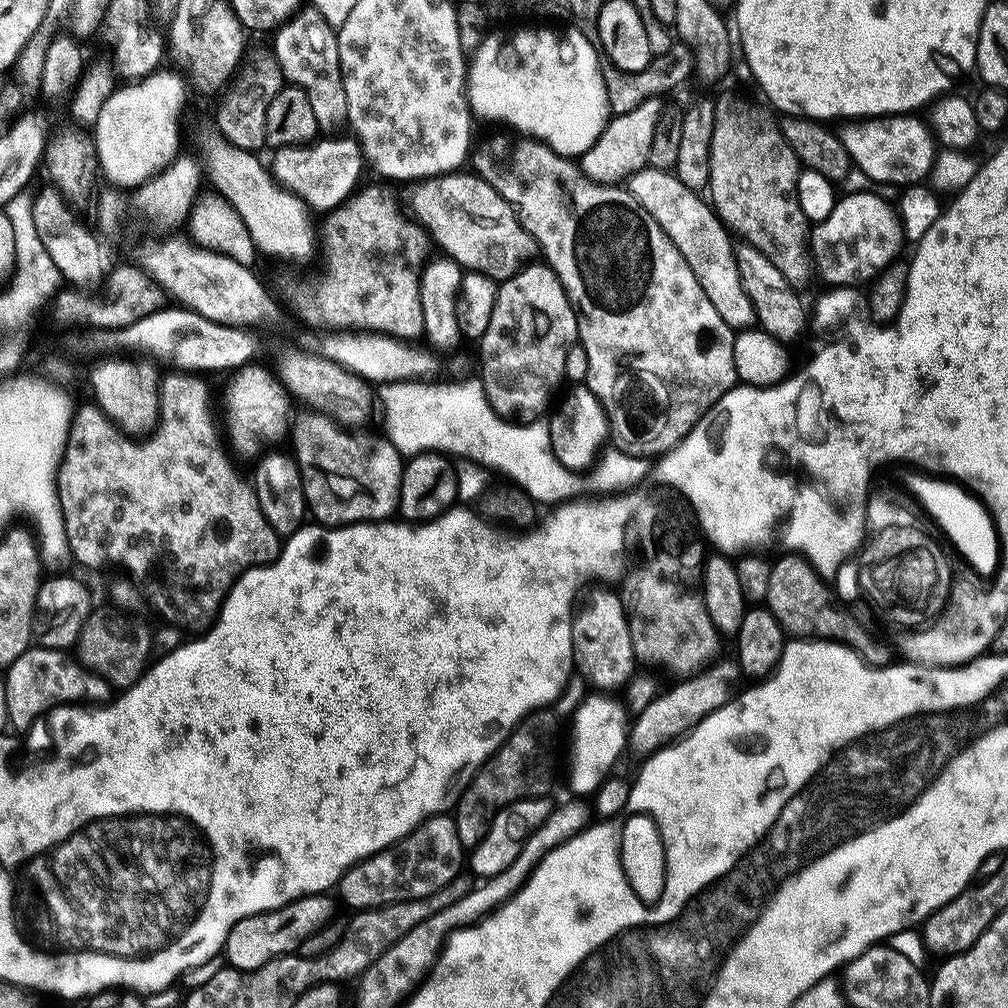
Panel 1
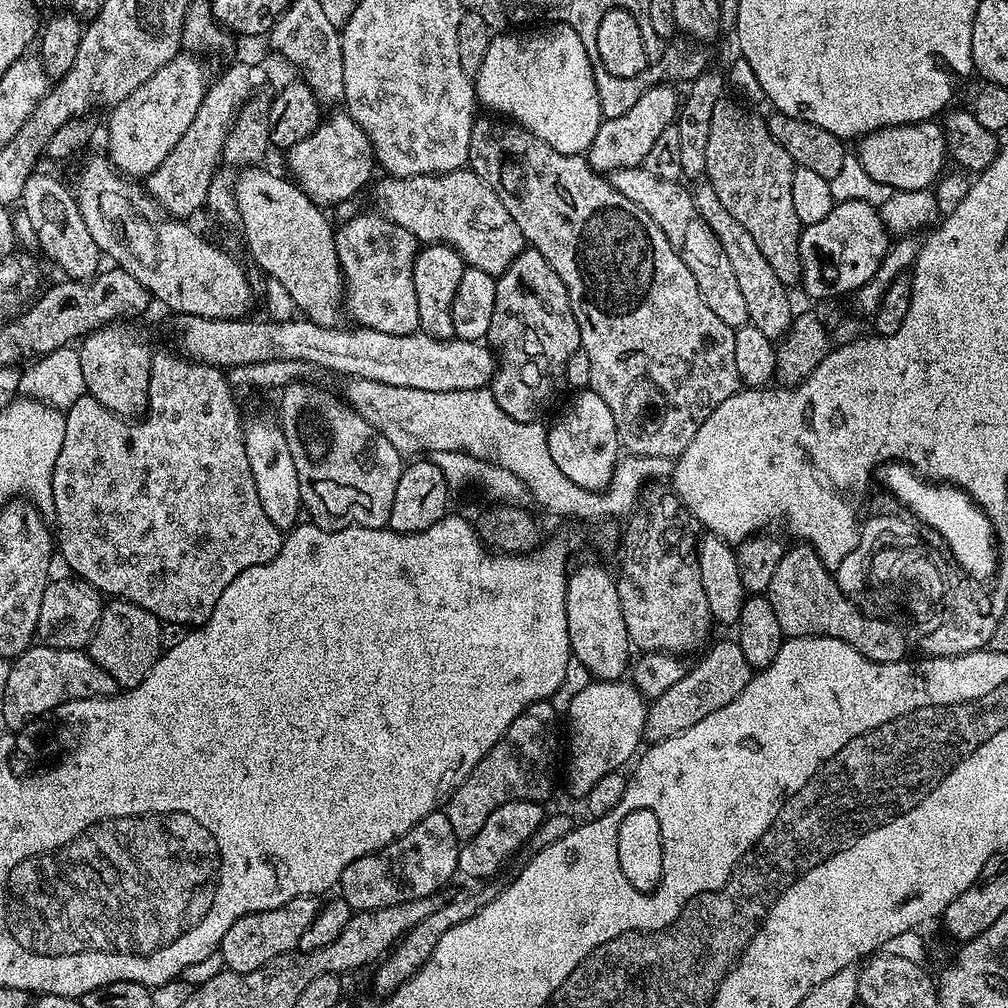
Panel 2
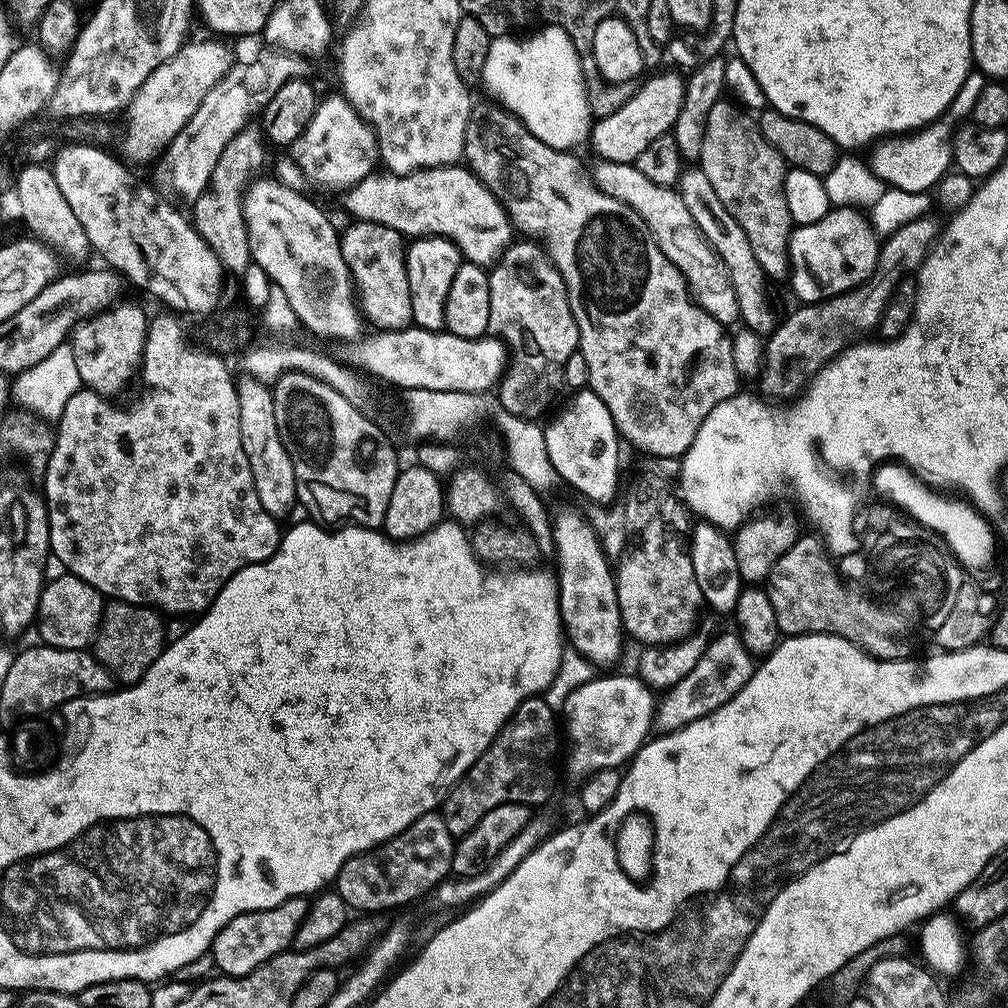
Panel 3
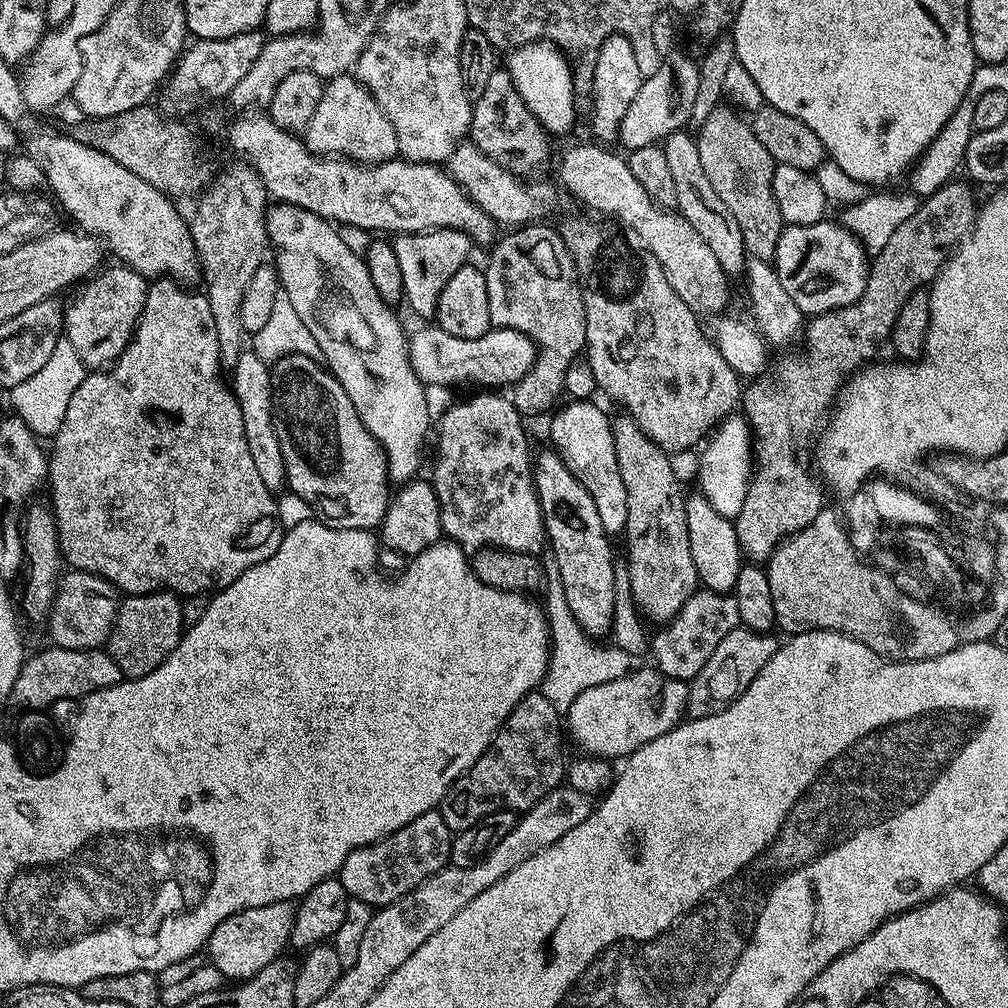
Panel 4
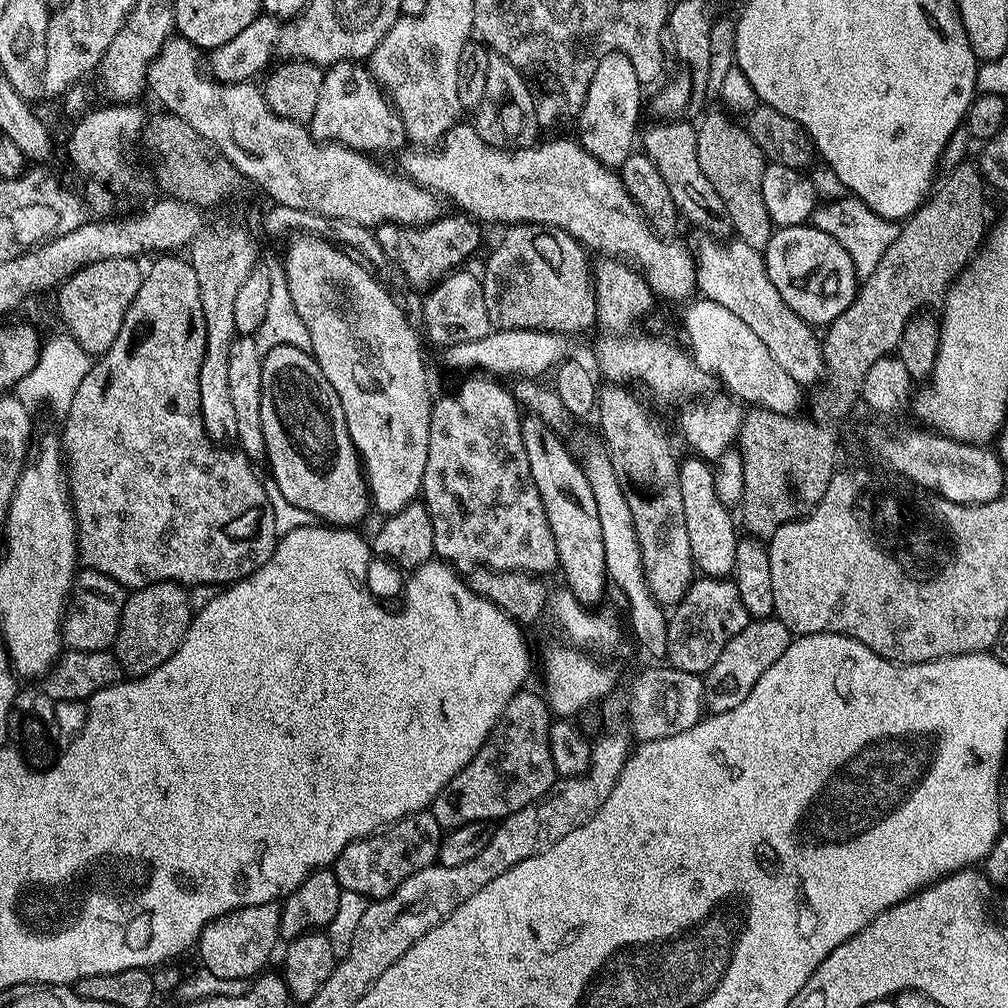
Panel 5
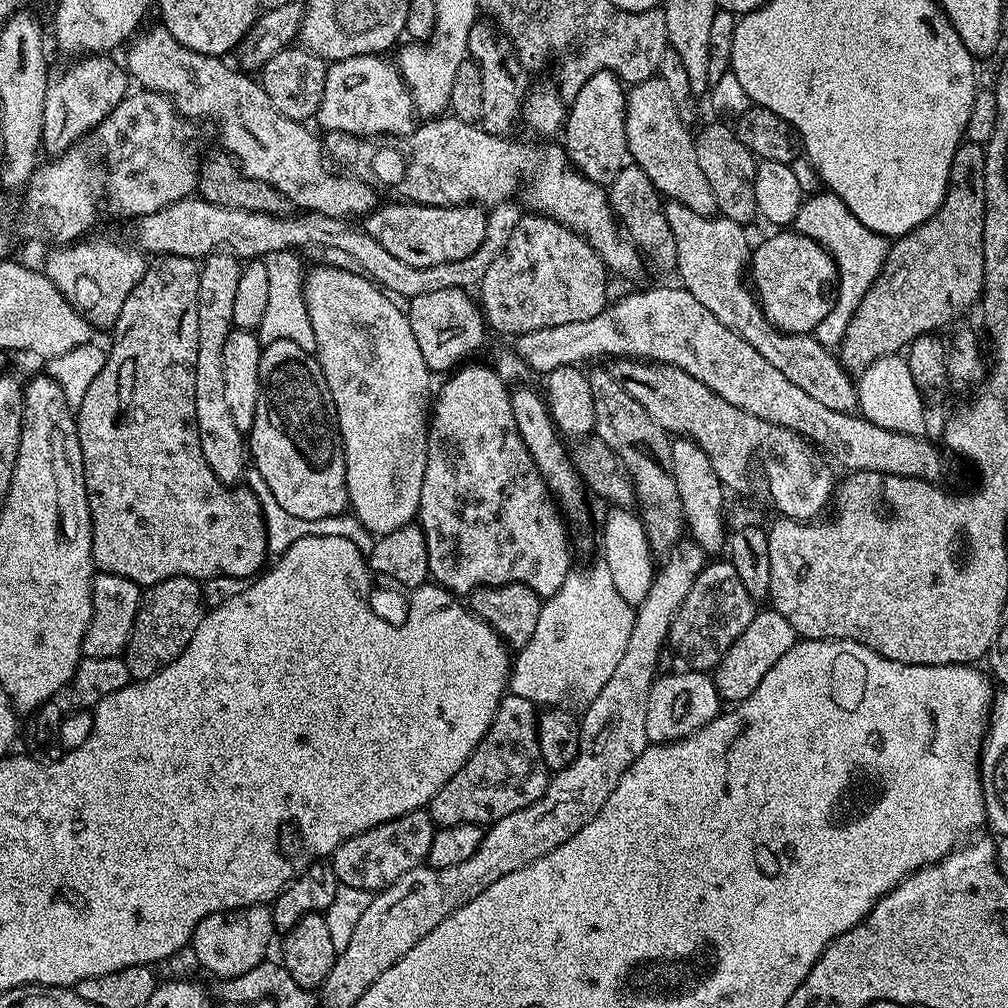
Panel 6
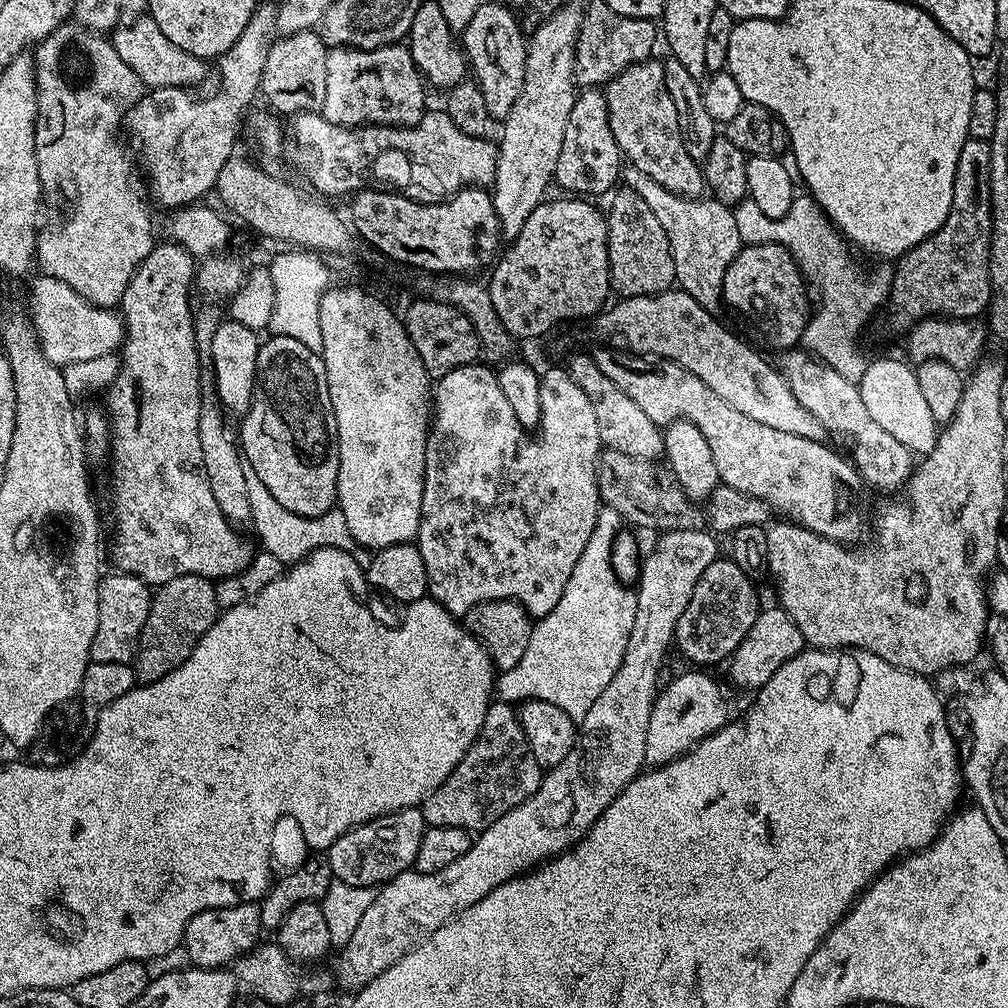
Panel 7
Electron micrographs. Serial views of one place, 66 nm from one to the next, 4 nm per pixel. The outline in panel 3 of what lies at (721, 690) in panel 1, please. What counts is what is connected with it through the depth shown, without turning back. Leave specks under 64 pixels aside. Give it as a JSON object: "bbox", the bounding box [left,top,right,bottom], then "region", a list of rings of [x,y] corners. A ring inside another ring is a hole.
{"bbox":[654,631,754,733],"region":[[[735,631],[724,632],[720,637],[709,643],[708,649],[702,654],[698,666],[682,678],[674,687],[667,689],[665,696],[659,701],[654,724],[661,733],[676,732],[685,728],[690,722],[708,716],[718,706],[730,702],[746,682],[750,682],[754,671],[754,657],[745,644],[740,641]]]}

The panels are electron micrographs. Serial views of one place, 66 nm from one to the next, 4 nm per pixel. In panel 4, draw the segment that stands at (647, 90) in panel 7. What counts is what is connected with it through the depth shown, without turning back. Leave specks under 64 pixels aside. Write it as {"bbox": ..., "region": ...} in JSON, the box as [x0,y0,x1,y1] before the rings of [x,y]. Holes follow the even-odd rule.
{"bbox":[662,130,746,278],"region":[[[684,130],[675,132],[662,142],[667,165],[670,166],[671,177],[674,178],[679,215],[684,216],[686,222],[690,222],[690,226],[694,226],[694,230],[698,230],[702,242],[706,242],[706,246],[710,246],[710,251],[714,253],[714,258],[718,258],[718,266],[722,266],[724,273],[732,278],[735,278],[736,275],[736,277],[739,277],[746,268],[746,253],[742,242],[742,230],[738,230],[738,222],[734,222],[734,218],[726,210],[726,202],[722,202],[722,198],[718,198],[718,193],[714,191],[714,186],[710,186],[710,178],[706,178],[706,170],[702,166],[702,158],[698,158],[696,136],[692,134],[687,136],[686,133],[687,131]]]}

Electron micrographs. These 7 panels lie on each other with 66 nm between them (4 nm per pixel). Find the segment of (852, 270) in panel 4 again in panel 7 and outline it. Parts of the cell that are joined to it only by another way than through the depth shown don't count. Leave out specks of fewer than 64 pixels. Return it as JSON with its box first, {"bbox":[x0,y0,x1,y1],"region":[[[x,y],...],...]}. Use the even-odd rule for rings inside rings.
{"bbox":[722,244,810,350],"region":[[[749,244],[741,247],[740,253],[726,270],[722,300],[736,312],[749,312],[756,319],[757,326],[764,331],[765,338],[776,347],[776,350],[787,350],[797,347],[803,341],[804,327],[808,325],[810,315],[807,291],[809,292],[809,289],[806,287],[804,273],[787,248],[777,244]]]}

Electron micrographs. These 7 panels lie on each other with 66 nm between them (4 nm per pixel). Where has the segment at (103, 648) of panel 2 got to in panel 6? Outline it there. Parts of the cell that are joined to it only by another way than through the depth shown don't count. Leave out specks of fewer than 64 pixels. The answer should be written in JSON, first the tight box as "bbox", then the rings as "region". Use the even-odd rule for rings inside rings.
{"bbox":[122,576,205,681],"region":[[[175,576],[151,585],[141,595],[134,630],[128,639],[128,647],[122,653],[129,677],[133,681],[145,680],[177,660],[182,650],[186,650],[190,638],[194,638],[194,630],[198,630],[205,611],[201,581],[191,580],[188,576]]]}

